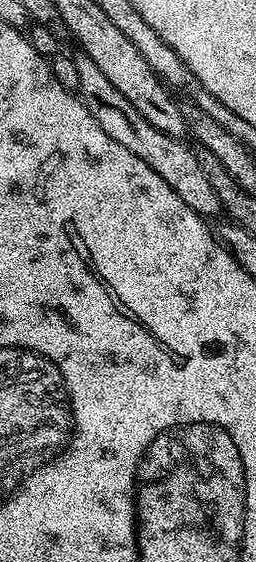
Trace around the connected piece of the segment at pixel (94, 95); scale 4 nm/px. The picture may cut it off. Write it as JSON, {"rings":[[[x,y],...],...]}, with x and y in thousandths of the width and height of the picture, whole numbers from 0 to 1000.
{"rings":[[[316,91],[289,96],[301,112],[301,141],[305,167],[313,178],[352,198],[352,203],[379,214],[383,224],[445,253],[465,254],[496,269],[535,276],[574,295],[598,297],[613,311],[645,320],[645,326],[691,342],[711,356],[746,374],[770,375],[801,390],[859,384],[867,381],[867,365],[848,343],[820,331],[813,313],[789,302],[773,274],[723,258],[727,253],[695,246],[645,240],[641,235],[613,233],[590,219],[535,198],[527,190],[496,176],[473,162],[445,155],[441,148],[410,137],[410,132],[379,119],[379,112],[363,112],[363,105],[348,105],[348,98],[332,98]]]}

